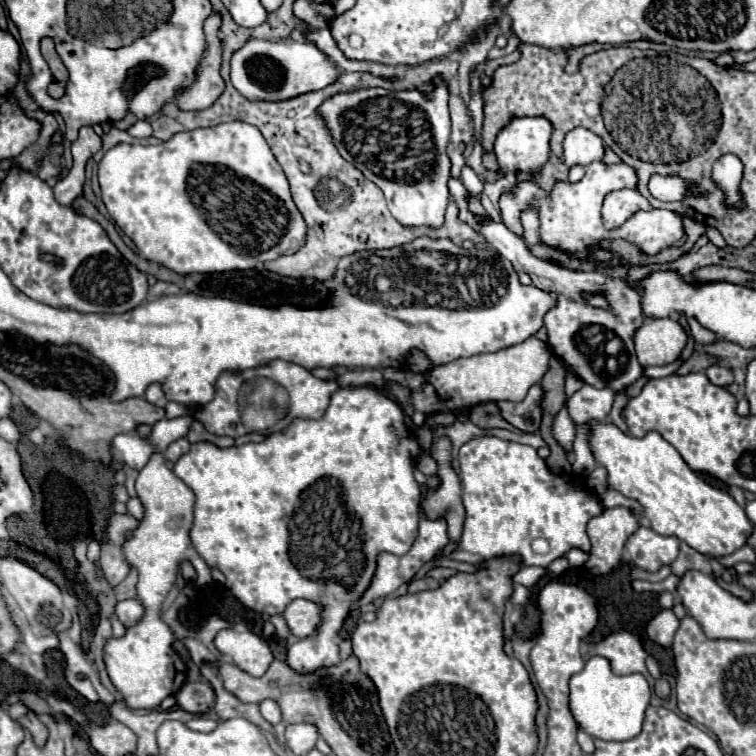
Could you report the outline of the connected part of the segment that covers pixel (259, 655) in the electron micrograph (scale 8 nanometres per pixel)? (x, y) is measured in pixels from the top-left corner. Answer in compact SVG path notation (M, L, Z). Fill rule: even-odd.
M222 629L214 643L230 663L254 677L264 675L274 661L270 647L252 631Z

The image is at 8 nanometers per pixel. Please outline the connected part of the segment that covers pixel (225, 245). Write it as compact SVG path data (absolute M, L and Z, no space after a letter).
M234 121L234 123L222 123L216 127L206 127L206 129L196 129L196 131L184 131L172 135L168 141L158 143L158 145L128 145L128 143L118 143L110 151L104 153L104 157L98 163L98 183L102 191L102 201L110 213L110 217L116 221L116 225L134 241L138 253L154 263L160 263L178 275L190 275L190 273L222 273L222 271L246 271L254 269L260 263L278 259L282 255L292 255L296 253L304 243L306 243L306 223L302 219L302 213L294 205L290 197L290 187L288 179L278 165L276 157L272 155L270 147L266 145L262 133L254 129L254 125Z

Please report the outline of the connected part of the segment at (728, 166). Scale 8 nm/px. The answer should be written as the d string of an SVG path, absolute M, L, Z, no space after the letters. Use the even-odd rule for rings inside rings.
M722 155L712 169L714 181L726 189L726 201L730 205L742 205L742 193L738 193L738 181L742 181L742 163L736 155Z

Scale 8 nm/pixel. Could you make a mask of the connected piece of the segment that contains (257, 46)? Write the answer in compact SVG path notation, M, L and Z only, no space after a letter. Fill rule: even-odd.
M250 39L232 55L234 89L248 101L286 101L308 91L318 91L338 79L338 65L312 43Z

